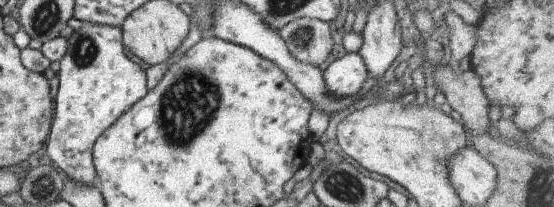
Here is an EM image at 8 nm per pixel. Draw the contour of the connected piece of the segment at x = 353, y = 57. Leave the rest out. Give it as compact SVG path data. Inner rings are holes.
M346 53L342 58L327 61L321 76L325 94L330 99L343 100L356 95L368 74L357 53Z

